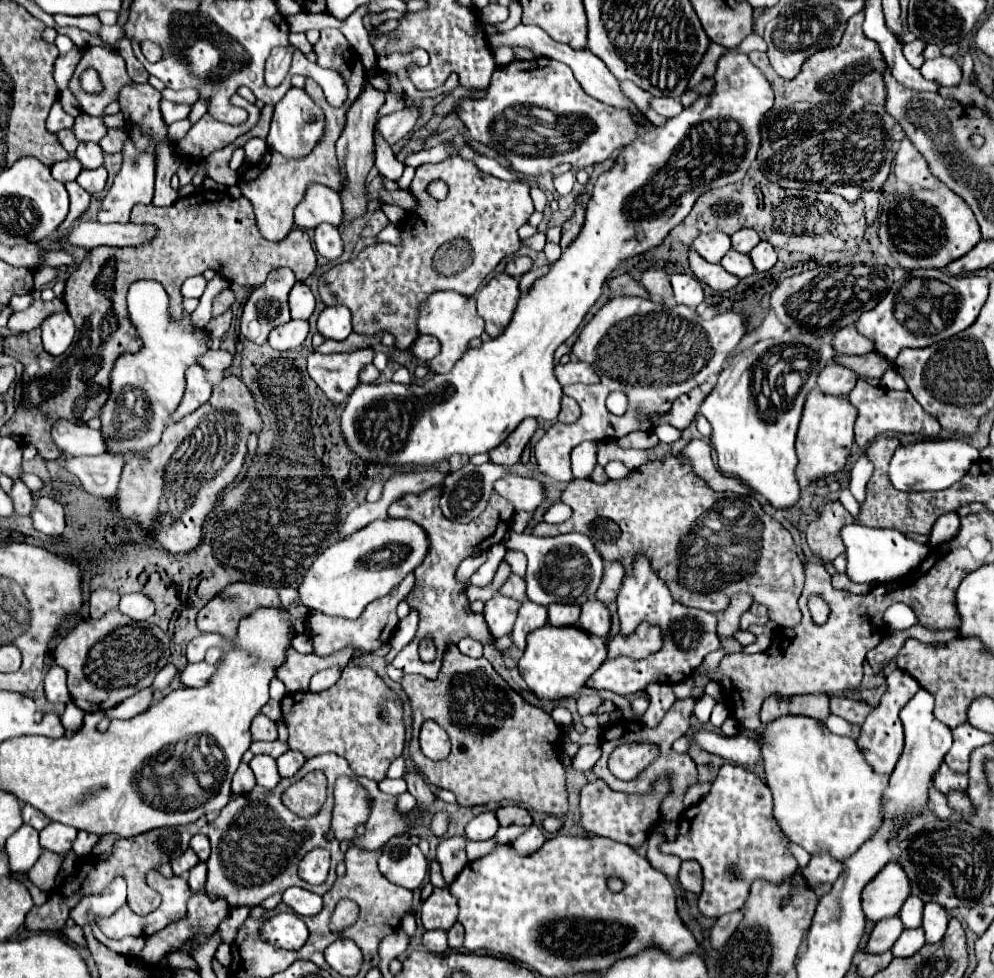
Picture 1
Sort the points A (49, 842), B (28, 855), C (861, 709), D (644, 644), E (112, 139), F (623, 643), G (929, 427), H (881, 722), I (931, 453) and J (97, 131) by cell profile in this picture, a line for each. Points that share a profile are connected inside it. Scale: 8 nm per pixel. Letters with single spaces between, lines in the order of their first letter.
A
B
C
D F
E
G
H
I
J

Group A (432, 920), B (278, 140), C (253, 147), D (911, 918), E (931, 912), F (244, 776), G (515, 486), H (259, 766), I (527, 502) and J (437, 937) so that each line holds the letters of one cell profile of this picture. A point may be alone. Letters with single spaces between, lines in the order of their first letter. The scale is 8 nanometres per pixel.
A
B
C
D
E
F
G I
H
J

